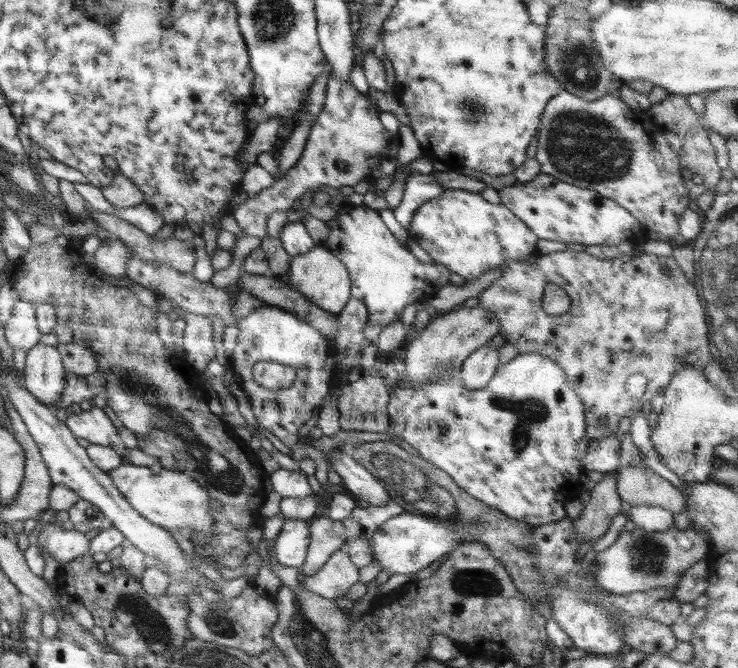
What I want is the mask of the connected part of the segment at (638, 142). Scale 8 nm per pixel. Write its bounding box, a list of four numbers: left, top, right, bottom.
[535,90,689,240]

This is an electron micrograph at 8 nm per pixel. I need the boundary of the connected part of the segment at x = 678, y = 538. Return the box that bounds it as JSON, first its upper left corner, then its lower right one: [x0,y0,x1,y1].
[592,527,708,594]

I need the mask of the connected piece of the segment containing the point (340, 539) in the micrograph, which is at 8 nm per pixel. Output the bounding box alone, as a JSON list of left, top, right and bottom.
[298,517,347,584]

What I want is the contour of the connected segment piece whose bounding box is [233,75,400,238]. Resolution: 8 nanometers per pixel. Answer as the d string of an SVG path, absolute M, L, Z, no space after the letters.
M332 75L326 84L326 97L320 115L315 118L300 160L289 168L270 188L261 190L256 198L246 200L233 212L234 220L246 234L267 235L266 220L270 214L295 208L305 192L318 189L322 184L332 187L354 186L360 181L374 184L390 176L396 178L396 155L400 149L399 138L390 134L379 119L379 112L369 97L362 95L349 81Z

